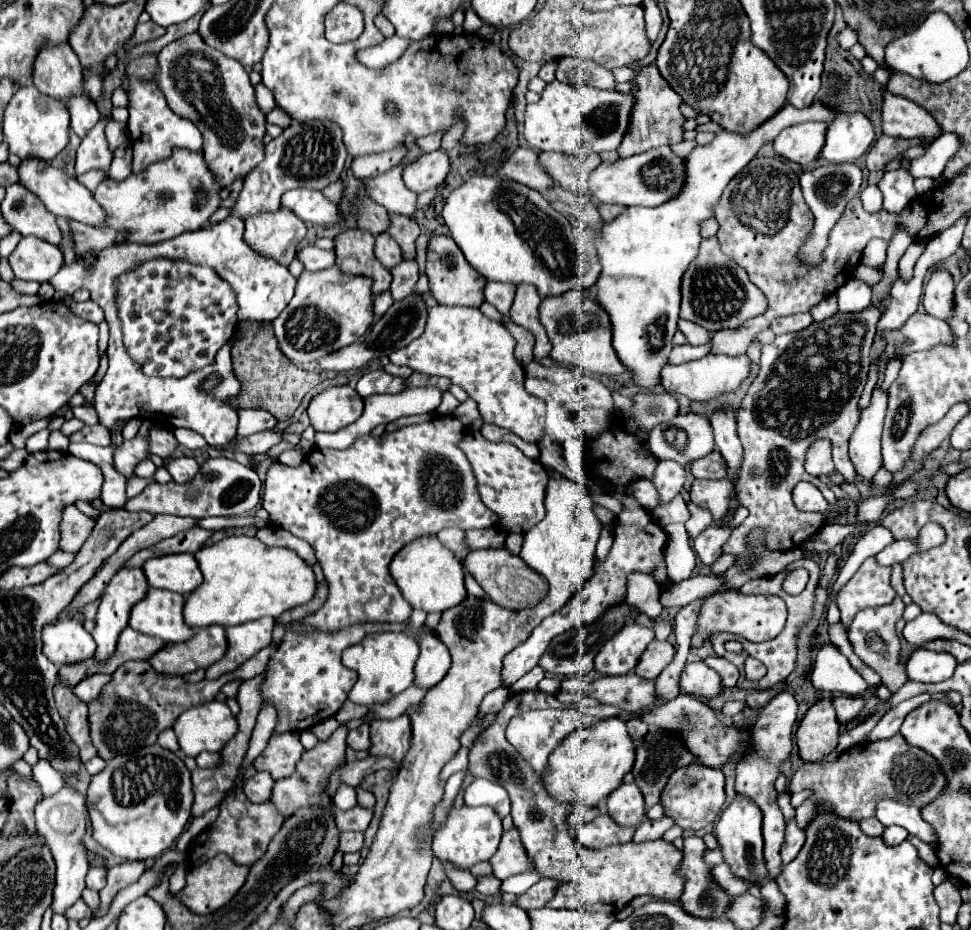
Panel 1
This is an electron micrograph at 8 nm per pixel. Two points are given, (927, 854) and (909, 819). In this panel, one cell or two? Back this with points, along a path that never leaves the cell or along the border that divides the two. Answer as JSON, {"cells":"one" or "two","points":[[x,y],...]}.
{"cells":"two","points":[[910,835],[914,836],[915,838],[919,838],[919,840],[923,840],[923,842],[926,842],[927,844],[930,844],[932,847],[934,847]]}

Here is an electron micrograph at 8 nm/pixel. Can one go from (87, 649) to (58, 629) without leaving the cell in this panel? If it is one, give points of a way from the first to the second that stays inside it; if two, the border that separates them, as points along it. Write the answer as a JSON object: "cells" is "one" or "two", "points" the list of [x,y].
{"cells":"one","points":[[77,641]]}

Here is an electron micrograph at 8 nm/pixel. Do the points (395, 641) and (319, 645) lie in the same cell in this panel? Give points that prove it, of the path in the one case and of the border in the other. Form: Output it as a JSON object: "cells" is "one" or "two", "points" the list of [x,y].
{"cells":"two","points":[[356,683],[358,678],[356,672],[342,665],[341,654],[343,650],[353,646],[353,644],[358,644],[367,634],[382,631],[407,631]]}

